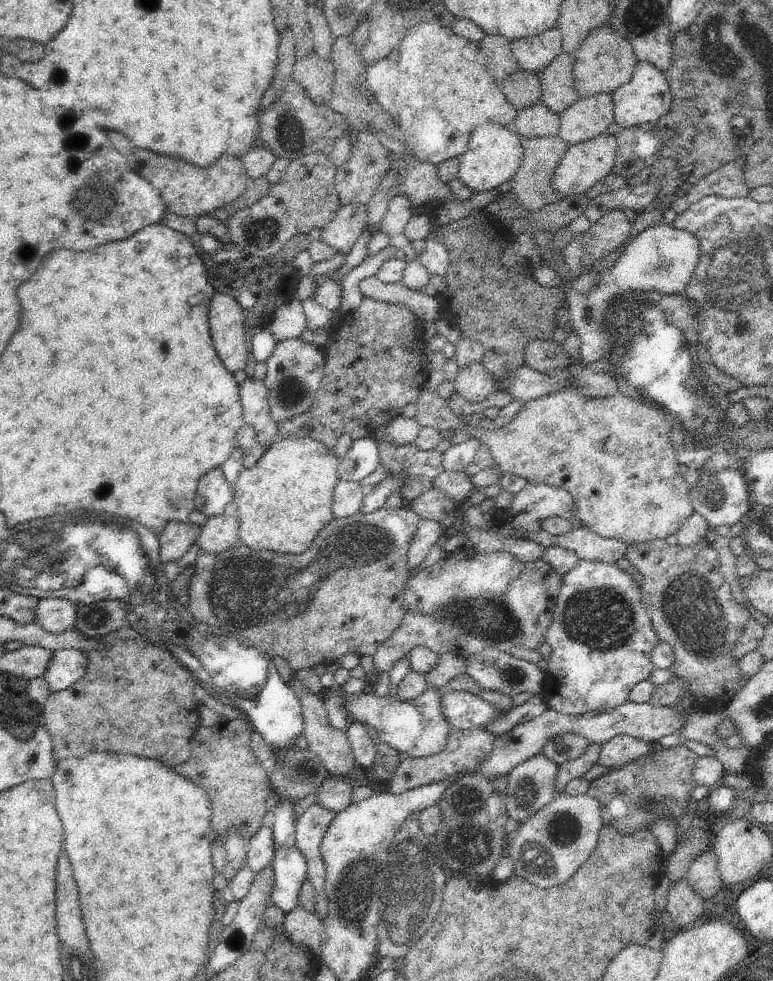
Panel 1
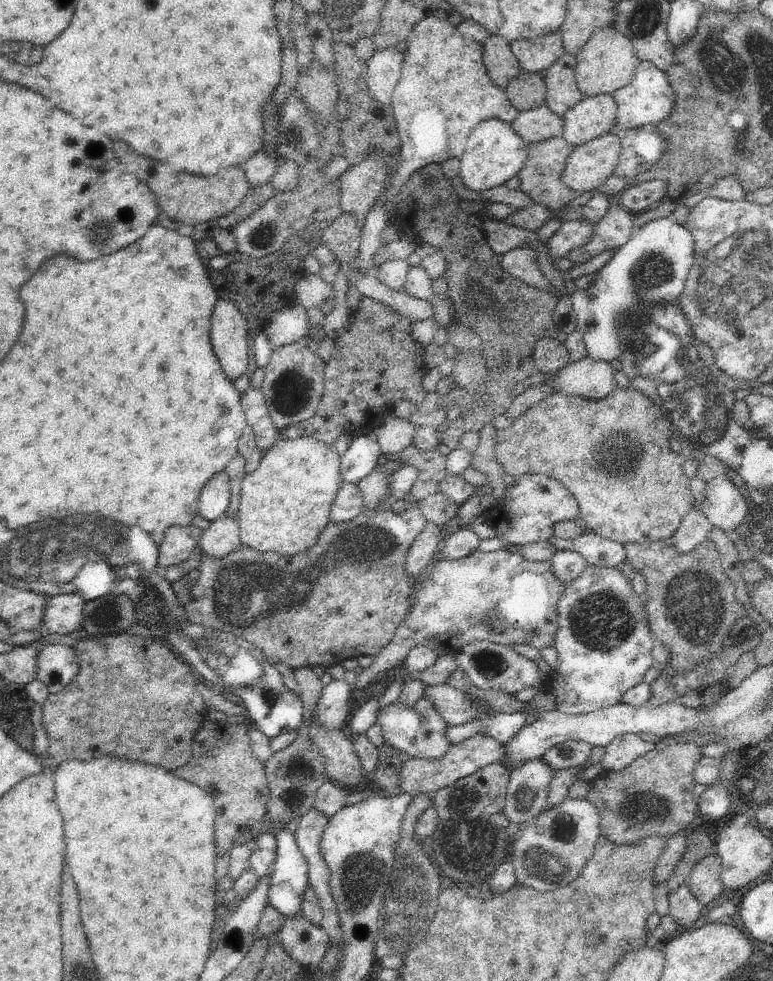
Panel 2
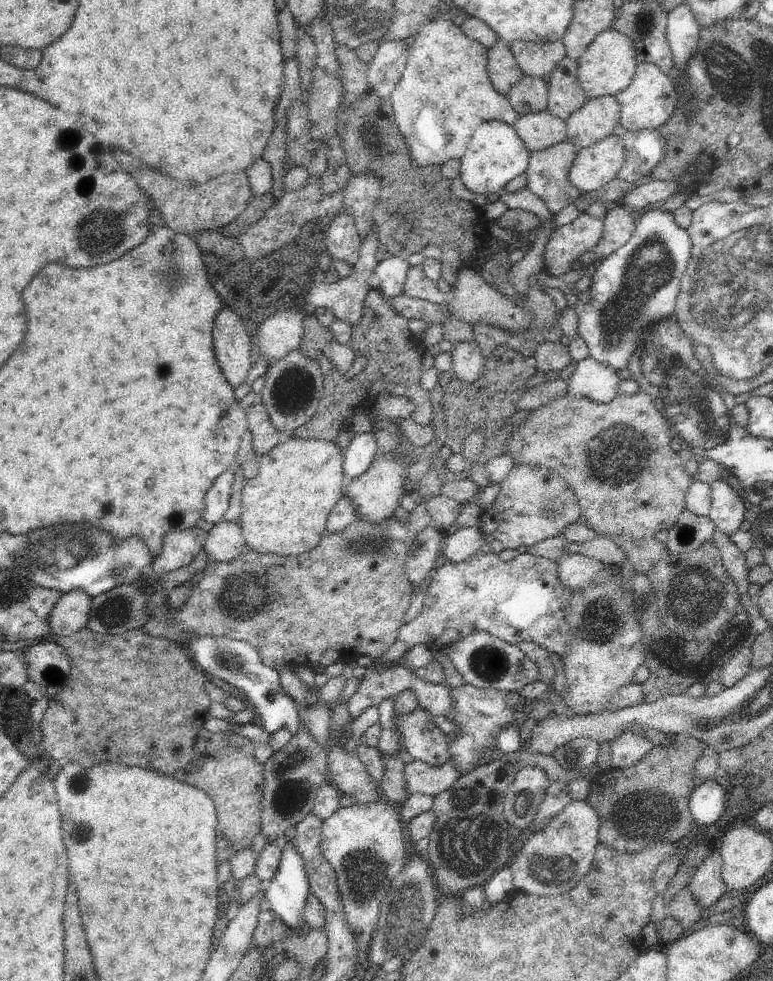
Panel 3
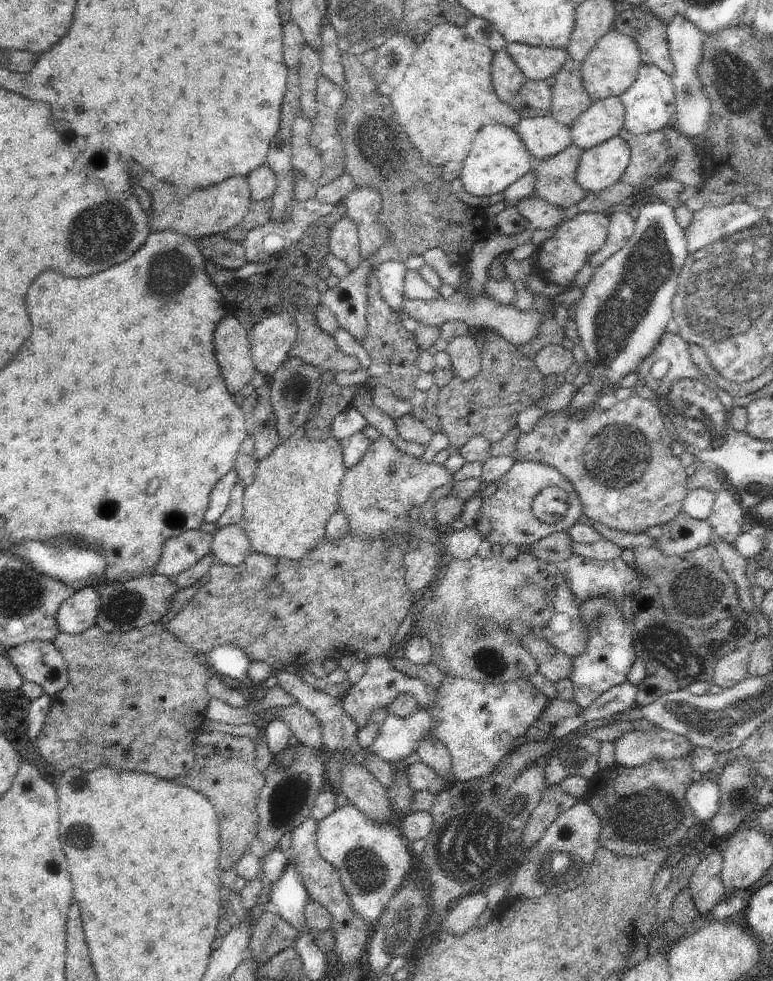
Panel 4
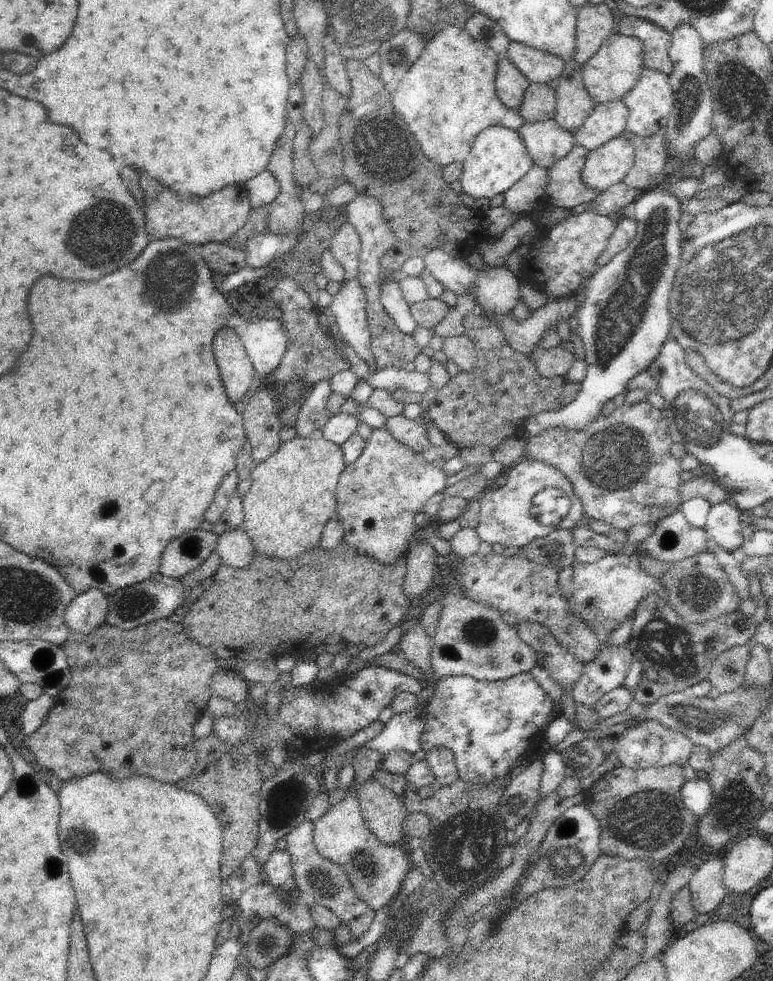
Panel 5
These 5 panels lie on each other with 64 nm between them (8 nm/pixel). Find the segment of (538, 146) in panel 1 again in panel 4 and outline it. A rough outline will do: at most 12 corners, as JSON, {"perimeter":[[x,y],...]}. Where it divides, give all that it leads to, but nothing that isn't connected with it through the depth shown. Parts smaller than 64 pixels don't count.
{"perimeter":[[572,143],[535,162],[535,194],[564,209],[590,193],[575,179],[583,148]]}

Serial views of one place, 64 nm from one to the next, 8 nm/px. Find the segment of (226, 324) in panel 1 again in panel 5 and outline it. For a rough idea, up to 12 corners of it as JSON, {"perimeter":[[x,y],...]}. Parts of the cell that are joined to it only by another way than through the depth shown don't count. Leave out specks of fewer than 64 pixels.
{"perimeter":[[234,330],[213,344],[228,400],[247,399],[256,371]]}

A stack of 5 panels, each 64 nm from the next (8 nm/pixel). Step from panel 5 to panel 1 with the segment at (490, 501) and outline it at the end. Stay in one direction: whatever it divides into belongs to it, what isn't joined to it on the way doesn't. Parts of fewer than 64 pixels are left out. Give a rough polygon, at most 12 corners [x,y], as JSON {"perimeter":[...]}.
{"perimeter":[[527,483],[492,519],[495,529],[536,535],[542,518],[574,521],[577,506],[562,487]]}

